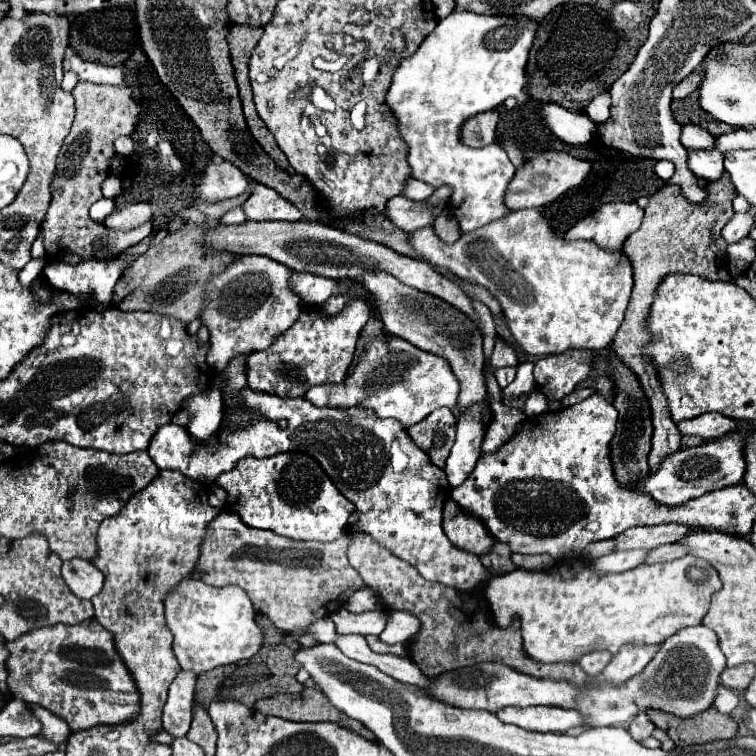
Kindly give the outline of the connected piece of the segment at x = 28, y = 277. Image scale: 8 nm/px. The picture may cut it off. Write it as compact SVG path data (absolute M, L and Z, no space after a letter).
M30 261L20 273L18 273L18 281L22 283L22 285L30 285L36 277L38 277L38 273L42 271L42 267L44 267L44 263L42 261Z

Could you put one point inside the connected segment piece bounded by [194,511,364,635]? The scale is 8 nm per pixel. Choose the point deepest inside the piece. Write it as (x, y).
(292, 582)

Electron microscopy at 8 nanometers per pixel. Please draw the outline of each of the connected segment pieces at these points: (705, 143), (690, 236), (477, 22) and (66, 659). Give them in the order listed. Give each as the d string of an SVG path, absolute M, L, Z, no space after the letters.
M684 125L680 141L688 149L710 149L714 145L714 137L698 125Z
M724 173L724 177L720 177L720 181L706 183L704 189L706 189L708 197L702 203L690 203L682 195L680 185L672 185L672 187L664 185L662 189L658 189L654 195L648 197L642 225L624 243L624 251L628 253L632 269L634 269L634 289L632 289L630 305L626 309L626 317L612 341L612 349L616 351L618 359L626 367L630 367L632 373L636 373L636 377L650 401L650 407L652 407L654 435L652 435L652 451L648 457L648 465L650 465L652 473L660 467L660 461L664 461L664 457L676 453L676 449L682 447L680 445L682 435L668 413L668 401L658 385L656 373L648 363L644 363L644 359L640 355L642 347L650 339L650 335L644 331L644 321L648 317L648 307L652 303L654 291L656 291L658 283L670 273L692 273L692 275L700 275L702 279L708 279L708 281L732 281L730 271L728 271L730 261L726 255L728 243L722 239L720 231L734 215L732 197L736 197L738 193L736 193L728 173Z
M452 11L424 39L418 51L412 57L404 59L394 71L392 85L386 95L386 103L398 121L400 137L404 137L404 143L410 149L408 165L412 169L412 177L432 185L434 189L442 185L452 187L448 209L452 211L452 215L456 217L464 233L470 233L510 213L510 209L504 205L504 193L516 169L510 163L506 151L497 143L483 148L466 147L460 139L462 125L472 115L500 107L508 97L514 97L518 101L526 99L522 91L524 71L526 71L528 51L532 47L536 29L538 29L538 23L528 21L526 17L488 17L488 15L476 15L470 11Z
M96 619L82 621L80 625L48 625L44 629L32 629L32 633L24 633L24 637L18 637L16 641L6 641L6 649L10 653L6 667L12 697L26 703L36 703L56 713L58 717L66 719L72 731L90 729L96 725L118 725L136 717L140 695L126 665L118 657L112 633L104 631Z

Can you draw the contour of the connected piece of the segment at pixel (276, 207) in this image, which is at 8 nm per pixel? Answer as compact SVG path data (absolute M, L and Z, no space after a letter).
M252 183L252 193L250 197L242 203L242 209L248 219L254 221L300 221L304 219L302 213L280 193L274 189L262 185L262 183Z

